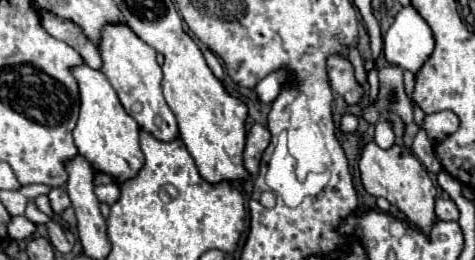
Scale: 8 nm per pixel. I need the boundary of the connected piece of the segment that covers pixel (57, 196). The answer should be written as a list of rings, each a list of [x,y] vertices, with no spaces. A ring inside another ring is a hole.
[[[52,188],[48,192],[48,198],[50,198],[50,204],[52,204],[52,210],[56,214],[64,212],[68,206],[70,206],[70,198],[66,196],[66,190],[64,188]]]

